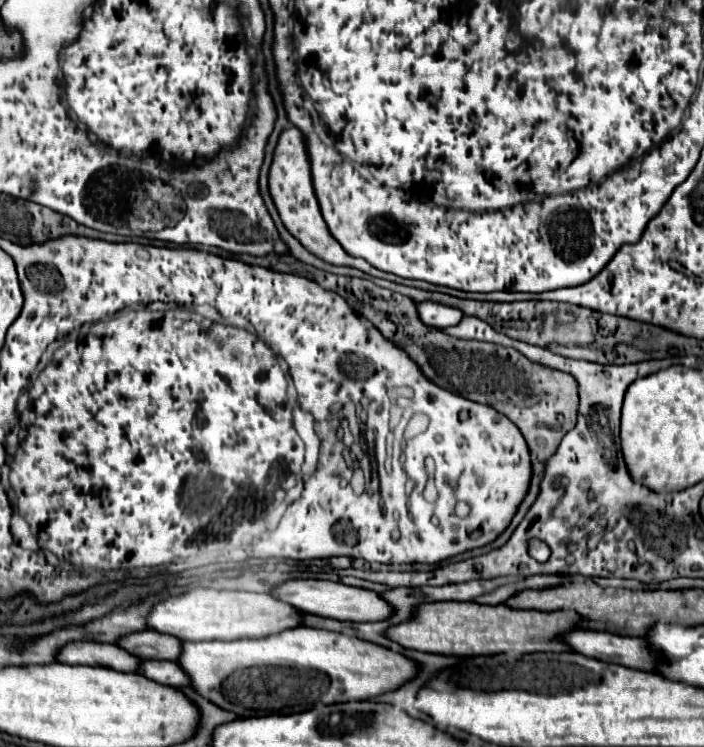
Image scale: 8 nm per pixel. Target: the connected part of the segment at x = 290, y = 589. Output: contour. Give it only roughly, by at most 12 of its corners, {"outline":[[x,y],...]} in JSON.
{"outline":[[287,581],[277,599],[339,621],[385,621],[393,607],[375,591]]}

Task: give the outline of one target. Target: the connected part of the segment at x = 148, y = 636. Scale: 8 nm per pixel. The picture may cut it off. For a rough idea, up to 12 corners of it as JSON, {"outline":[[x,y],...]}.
{"outline":[[153,629],[131,633],[119,647],[141,659],[181,655],[181,639]]}

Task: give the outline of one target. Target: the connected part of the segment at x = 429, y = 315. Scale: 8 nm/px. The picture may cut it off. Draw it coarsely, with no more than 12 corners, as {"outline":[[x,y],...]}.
{"outline":[[433,301],[417,305],[423,323],[437,329],[457,325],[463,313]]}

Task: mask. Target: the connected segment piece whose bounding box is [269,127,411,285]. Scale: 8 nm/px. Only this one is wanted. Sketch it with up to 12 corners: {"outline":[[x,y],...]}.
{"outline":[[287,127],[269,167],[269,193],[287,231],[323,261],[395,283],[351,257],[327,231],[305,139]]}

